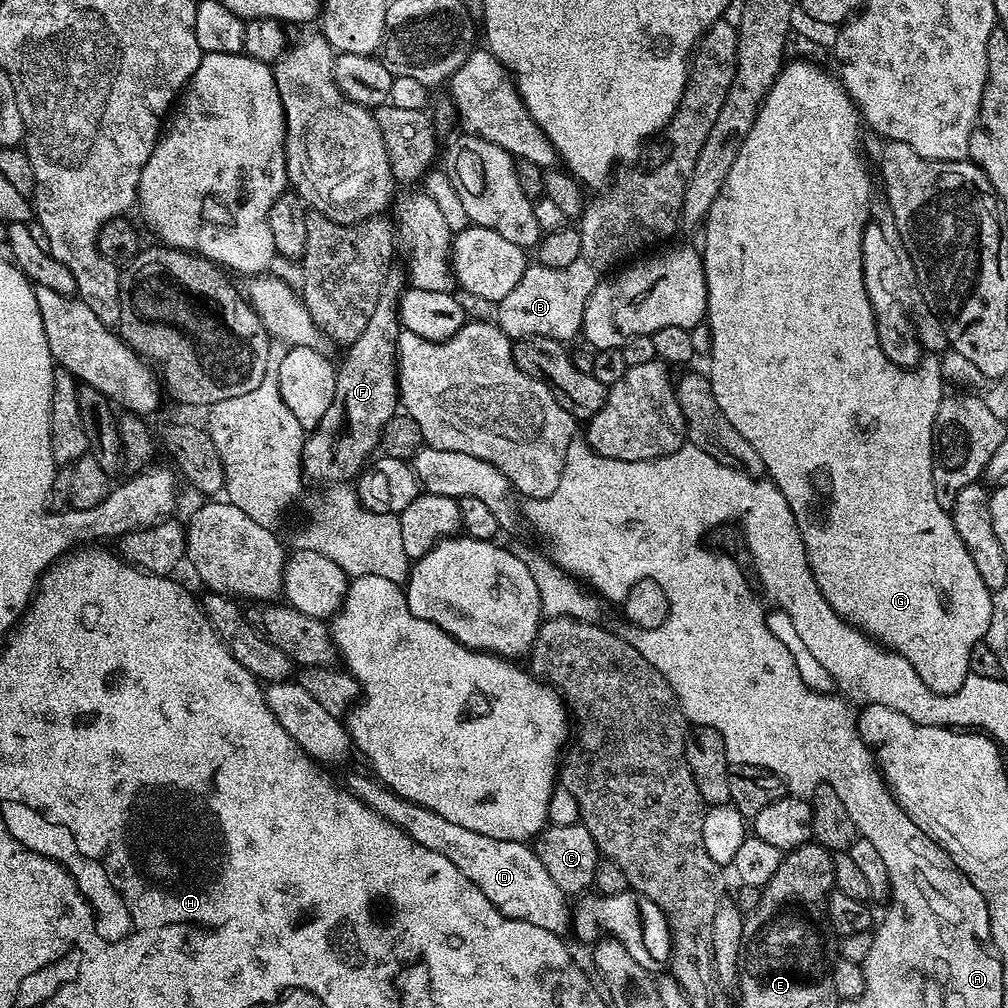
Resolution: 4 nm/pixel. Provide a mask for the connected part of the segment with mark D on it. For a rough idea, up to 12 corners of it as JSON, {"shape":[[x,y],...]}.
{"shape":[[368,774],[346,787],[450,858],[505,916],[569,931],[569,897],[527,843],[486,838]]}

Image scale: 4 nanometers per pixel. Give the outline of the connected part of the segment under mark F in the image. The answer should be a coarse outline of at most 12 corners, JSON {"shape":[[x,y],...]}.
{"shape":[[389,271],[304,441],[303,475],[359,476],[397,415],[405,277]]}

